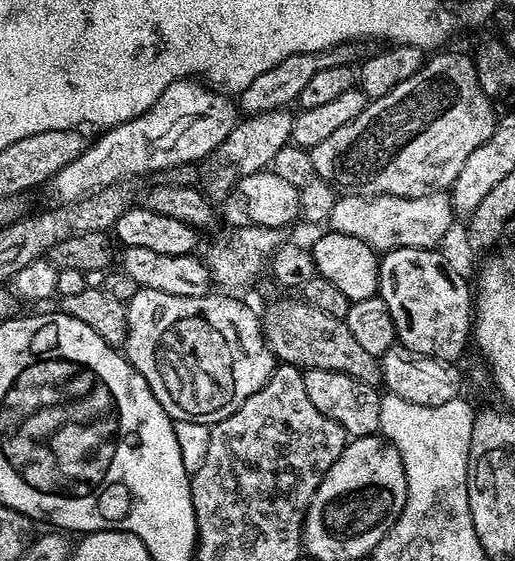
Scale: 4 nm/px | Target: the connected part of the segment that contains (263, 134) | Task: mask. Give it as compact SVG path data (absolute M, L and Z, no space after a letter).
M288 109L241 118L226 137L226 141L222 141L222 145L218 145L218 149L214 149L206 160L209 167L205 175L203 172L202 187L208 198L213 201L224 199L231 191L233 194L240 180L250 173L271 168L278 149L285 147L291 140L293 118L293 112Z

